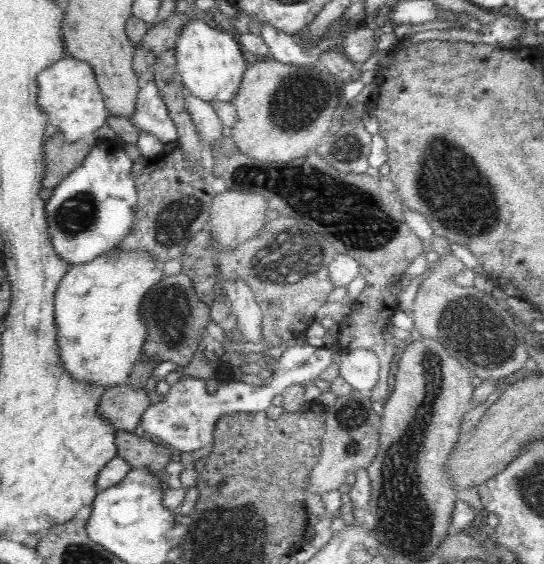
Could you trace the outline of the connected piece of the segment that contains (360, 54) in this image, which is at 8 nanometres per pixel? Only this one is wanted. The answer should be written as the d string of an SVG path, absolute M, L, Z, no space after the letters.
M358 25L355 29L343 34L340 51L349 61L357 65L365 63L374 55L375 43L379 39L375 34L377 30Z

